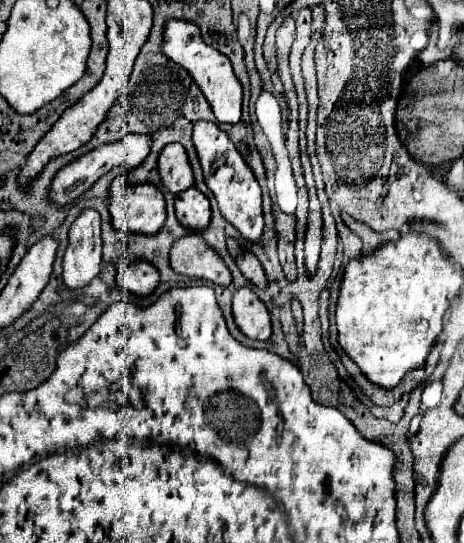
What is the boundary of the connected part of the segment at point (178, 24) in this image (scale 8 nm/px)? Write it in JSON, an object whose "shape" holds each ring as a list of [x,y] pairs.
{"shape":[[[167,19],[165,29],[163,29],[161,51],[165,57],[169,57],[171,61],[175,61],[177,65],[181,65],[189,71],[189,75],[195,79],[195,83],[201,87],[205,99],[209,101],[217,121],[237,123],[241,119],[241,99],[243,99],[241,83],[237,81],[229,59],[201,39],[201,31],[195,23],[189,23],[183,19]]]}

